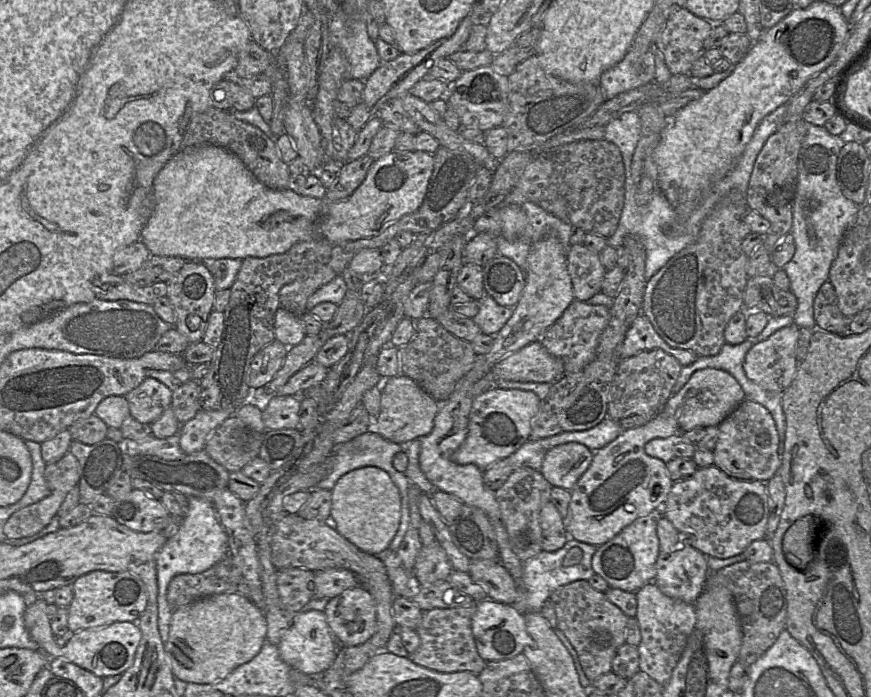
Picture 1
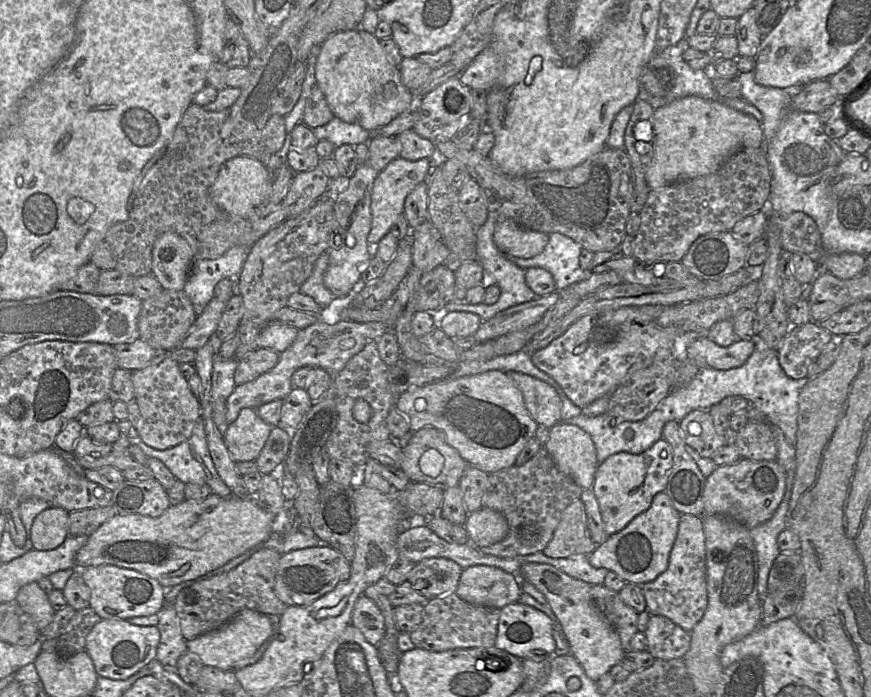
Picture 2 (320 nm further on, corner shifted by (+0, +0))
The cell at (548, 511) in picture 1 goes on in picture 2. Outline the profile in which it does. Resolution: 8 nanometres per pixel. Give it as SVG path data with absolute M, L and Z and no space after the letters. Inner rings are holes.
M577 499L563 511L550 542L542 552L551 558L567 558L574 554L590 555L597 546L590 537L584 503Z

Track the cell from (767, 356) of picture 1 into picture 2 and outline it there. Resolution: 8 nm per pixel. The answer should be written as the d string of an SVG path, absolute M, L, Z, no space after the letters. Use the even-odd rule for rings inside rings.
M813 321L791 327L777 349L781 368L794 380L808 380L810 367L832 339L831 333Z

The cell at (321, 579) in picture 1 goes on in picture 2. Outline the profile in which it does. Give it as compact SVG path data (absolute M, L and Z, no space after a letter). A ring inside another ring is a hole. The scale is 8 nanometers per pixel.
M309 547L282 554L275 576L275 592L288 606L307 605L332 591L350 576L351 562L331 547Z

